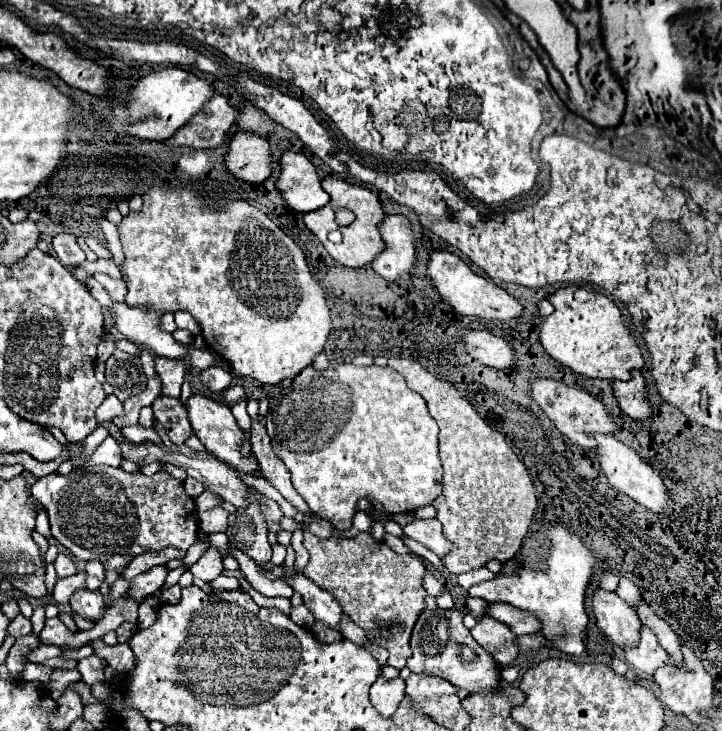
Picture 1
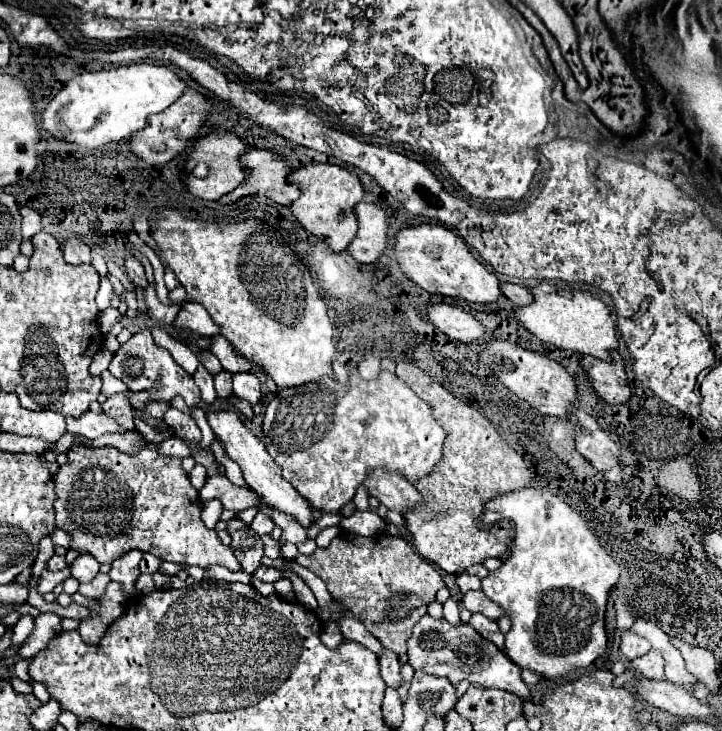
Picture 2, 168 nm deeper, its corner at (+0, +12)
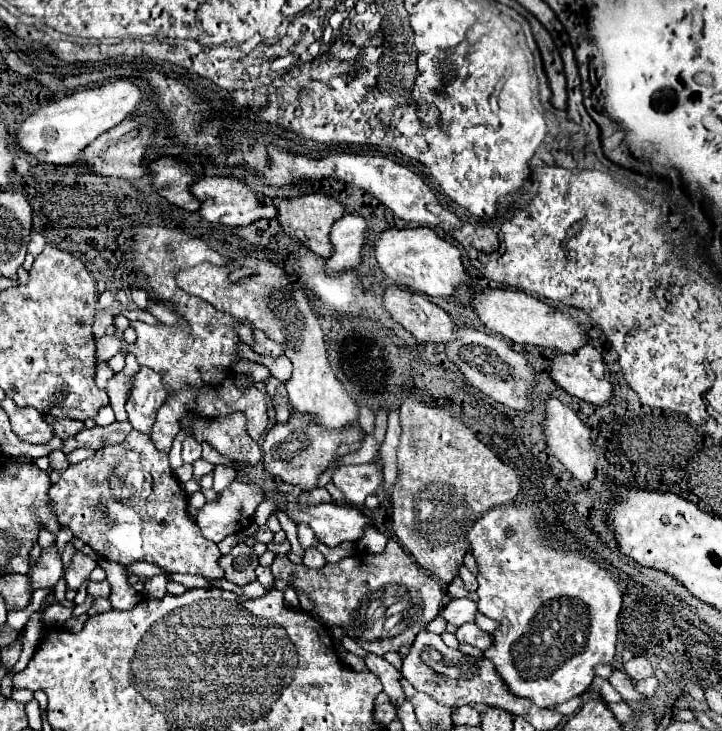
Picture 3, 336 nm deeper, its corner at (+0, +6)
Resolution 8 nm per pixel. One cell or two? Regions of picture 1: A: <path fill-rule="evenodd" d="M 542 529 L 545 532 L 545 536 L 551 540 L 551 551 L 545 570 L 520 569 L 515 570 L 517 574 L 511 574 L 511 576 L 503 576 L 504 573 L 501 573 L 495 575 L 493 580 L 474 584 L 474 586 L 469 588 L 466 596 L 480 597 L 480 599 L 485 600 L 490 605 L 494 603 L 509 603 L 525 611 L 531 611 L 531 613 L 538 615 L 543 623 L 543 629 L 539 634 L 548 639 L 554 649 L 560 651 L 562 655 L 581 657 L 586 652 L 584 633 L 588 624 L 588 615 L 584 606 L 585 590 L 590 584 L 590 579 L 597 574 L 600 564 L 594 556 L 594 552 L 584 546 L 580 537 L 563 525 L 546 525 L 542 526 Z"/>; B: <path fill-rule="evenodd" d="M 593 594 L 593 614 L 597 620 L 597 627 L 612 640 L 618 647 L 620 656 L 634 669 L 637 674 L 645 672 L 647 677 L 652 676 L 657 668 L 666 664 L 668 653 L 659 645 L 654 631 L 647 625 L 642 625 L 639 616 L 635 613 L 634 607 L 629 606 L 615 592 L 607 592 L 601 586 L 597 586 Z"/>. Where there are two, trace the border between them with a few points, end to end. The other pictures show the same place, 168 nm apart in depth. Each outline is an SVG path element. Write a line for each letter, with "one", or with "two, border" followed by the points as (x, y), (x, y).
A: one
B: two, border (642, 625), (639, 628), (636, 643), (632, 646), (625, 646), (620, 651)

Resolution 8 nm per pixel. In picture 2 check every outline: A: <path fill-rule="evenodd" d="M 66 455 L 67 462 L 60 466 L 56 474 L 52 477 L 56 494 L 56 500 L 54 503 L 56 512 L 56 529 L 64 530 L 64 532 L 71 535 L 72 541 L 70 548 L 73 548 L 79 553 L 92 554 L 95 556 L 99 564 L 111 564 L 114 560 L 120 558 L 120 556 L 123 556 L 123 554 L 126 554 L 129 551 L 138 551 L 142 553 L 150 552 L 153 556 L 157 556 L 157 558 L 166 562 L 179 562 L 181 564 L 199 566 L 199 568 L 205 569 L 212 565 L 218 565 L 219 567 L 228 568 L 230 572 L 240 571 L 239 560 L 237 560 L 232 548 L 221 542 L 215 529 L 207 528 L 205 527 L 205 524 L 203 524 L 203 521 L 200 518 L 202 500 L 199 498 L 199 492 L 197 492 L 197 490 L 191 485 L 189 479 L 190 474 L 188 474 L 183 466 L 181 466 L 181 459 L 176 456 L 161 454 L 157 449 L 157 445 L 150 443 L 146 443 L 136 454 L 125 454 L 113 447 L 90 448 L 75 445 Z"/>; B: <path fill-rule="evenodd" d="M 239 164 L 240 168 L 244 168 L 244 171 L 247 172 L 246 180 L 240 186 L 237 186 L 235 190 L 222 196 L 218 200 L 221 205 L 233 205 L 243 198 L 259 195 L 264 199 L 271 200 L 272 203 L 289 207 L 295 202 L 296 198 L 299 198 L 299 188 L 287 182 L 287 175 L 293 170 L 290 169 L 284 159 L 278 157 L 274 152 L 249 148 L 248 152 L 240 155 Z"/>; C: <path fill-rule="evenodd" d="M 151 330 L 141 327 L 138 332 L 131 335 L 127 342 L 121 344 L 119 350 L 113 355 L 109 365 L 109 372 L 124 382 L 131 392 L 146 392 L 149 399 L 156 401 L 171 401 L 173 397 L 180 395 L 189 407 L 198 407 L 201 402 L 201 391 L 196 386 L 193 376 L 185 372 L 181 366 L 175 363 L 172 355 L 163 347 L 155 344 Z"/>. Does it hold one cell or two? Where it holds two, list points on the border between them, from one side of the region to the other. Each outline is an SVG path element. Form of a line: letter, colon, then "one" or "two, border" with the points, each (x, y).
A: one
B: one
C: one

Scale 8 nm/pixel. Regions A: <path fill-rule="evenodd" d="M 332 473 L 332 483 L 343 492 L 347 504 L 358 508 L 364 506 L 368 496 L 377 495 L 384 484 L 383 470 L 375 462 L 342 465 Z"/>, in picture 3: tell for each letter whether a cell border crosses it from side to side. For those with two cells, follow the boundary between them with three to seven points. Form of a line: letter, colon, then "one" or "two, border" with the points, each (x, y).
A: one

